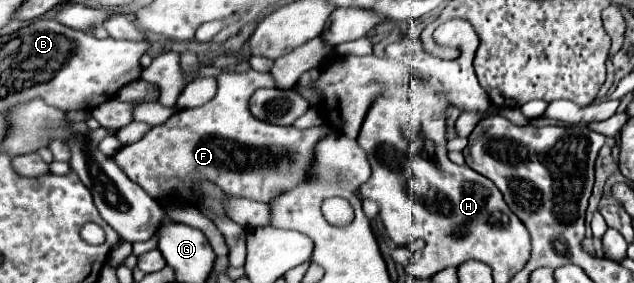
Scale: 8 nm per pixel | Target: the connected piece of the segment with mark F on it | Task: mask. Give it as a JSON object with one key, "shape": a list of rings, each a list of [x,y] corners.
{"shape":[[[245,71],[245,73],[219,73],[217,75],[217,95],[207,101],[201,107],[195,109],[183,109],[177,111],[167,123],[151,127],[139,141],[125,145],[117,155],[115,161],[121,165],[121,169],[135,169],[135,173],[128,177],[136,181],[154,199],[163,199],[169,193],[175,193],[181,203],[193,203],[193,205],[205,205],[213,209],[215,213],[223,215],[223,207],[219,201],[207,199],[197,191],[197,181],[207,179],[217,183],[227,195],[231,197],[247,197],[255,201],[269,203],[277,193],[283,193],[297,185],[303,177],[307,177],[307,169],[311,165],[313,157],[313,145],[331,133],[329,127],[311,127],[311,129],[295,129],[295,127],[277,127],[265,121],[255,119],[249,113],[249,99],[251,95],[261,87],[275,87],[275,81],[271,73],[259,73],[259,71]]]}

